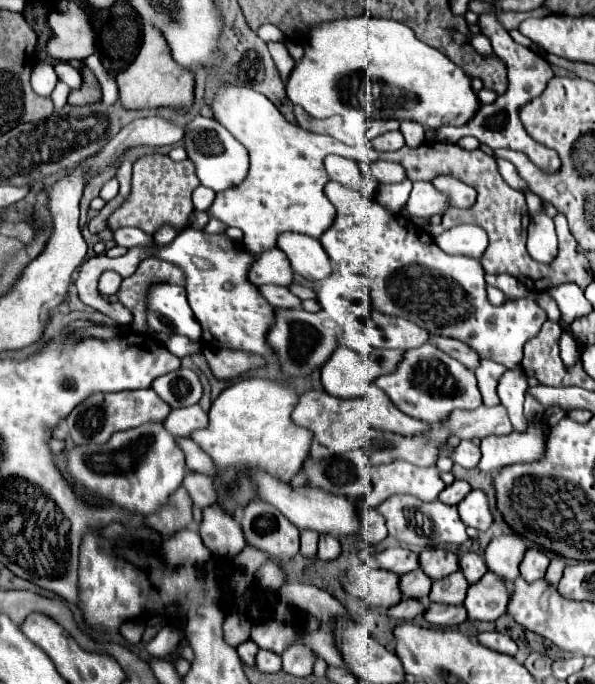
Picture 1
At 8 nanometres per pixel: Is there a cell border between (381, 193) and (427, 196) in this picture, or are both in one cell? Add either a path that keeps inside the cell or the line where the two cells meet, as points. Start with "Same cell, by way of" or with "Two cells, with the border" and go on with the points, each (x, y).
Two cells, with the border (401, 213), (402, 208), (405, 206), (405, 203), (407, 203), (407, 201), (409, 200), (411, 191), (413, 190), (413, 182)

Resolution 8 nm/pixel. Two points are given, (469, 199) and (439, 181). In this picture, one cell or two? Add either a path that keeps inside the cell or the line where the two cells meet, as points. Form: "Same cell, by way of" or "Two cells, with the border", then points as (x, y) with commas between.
Same cell, by way of (472, 195)

